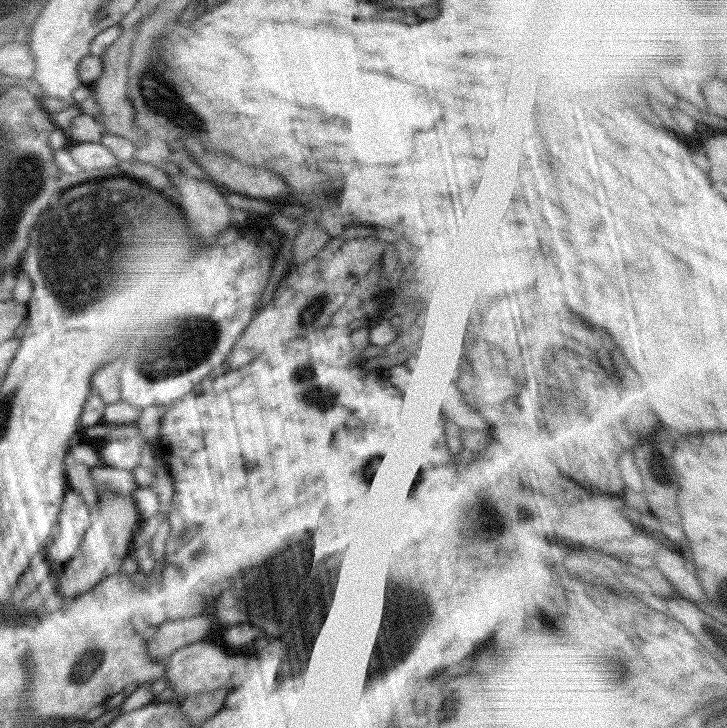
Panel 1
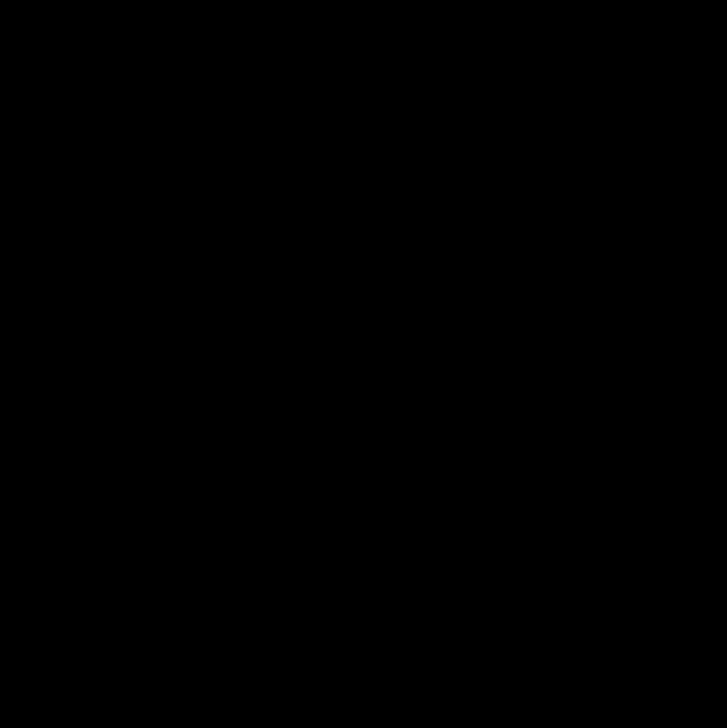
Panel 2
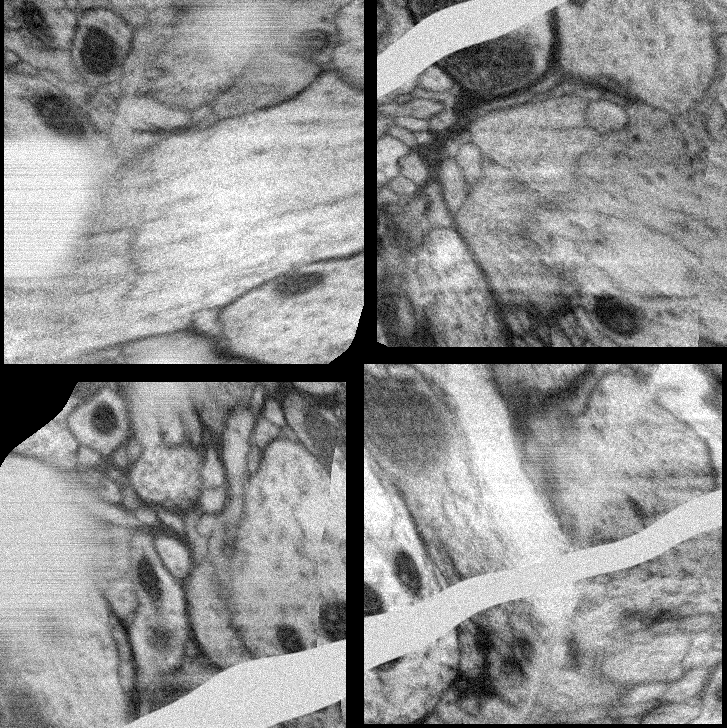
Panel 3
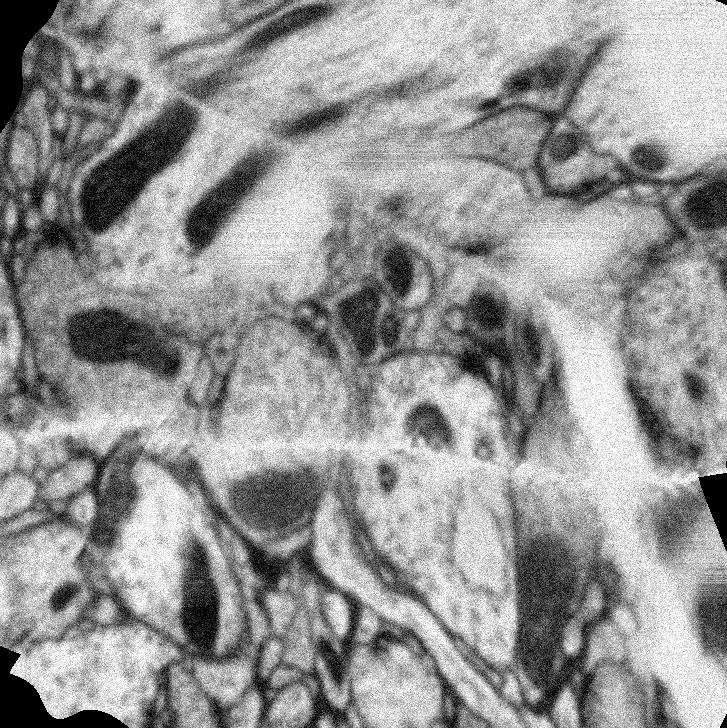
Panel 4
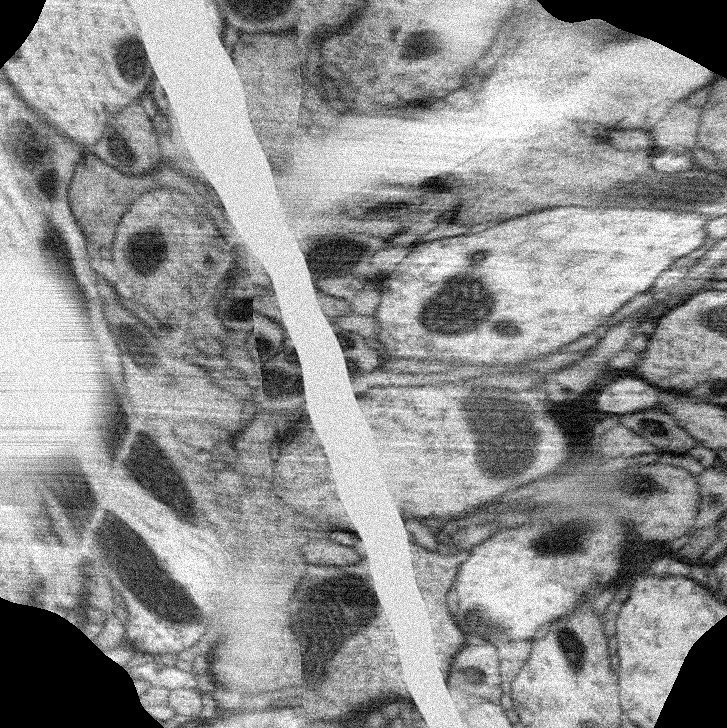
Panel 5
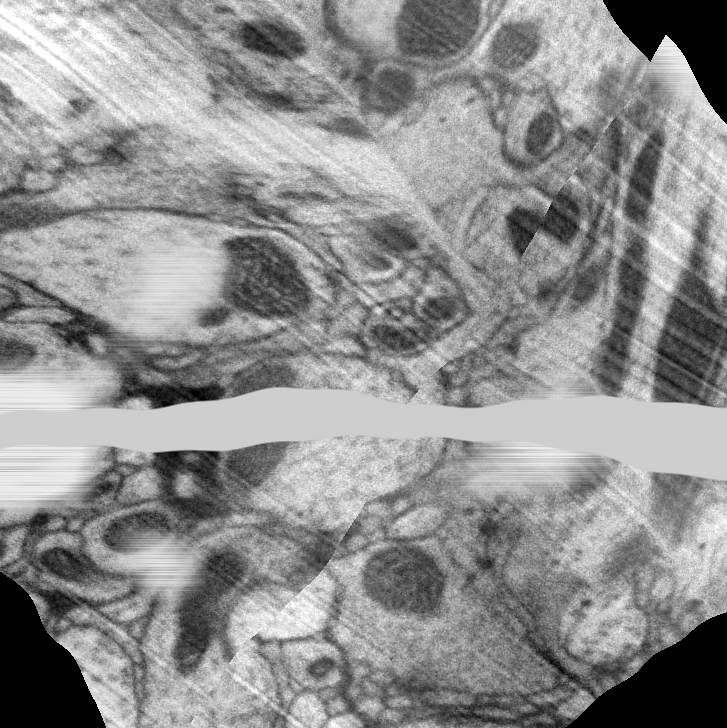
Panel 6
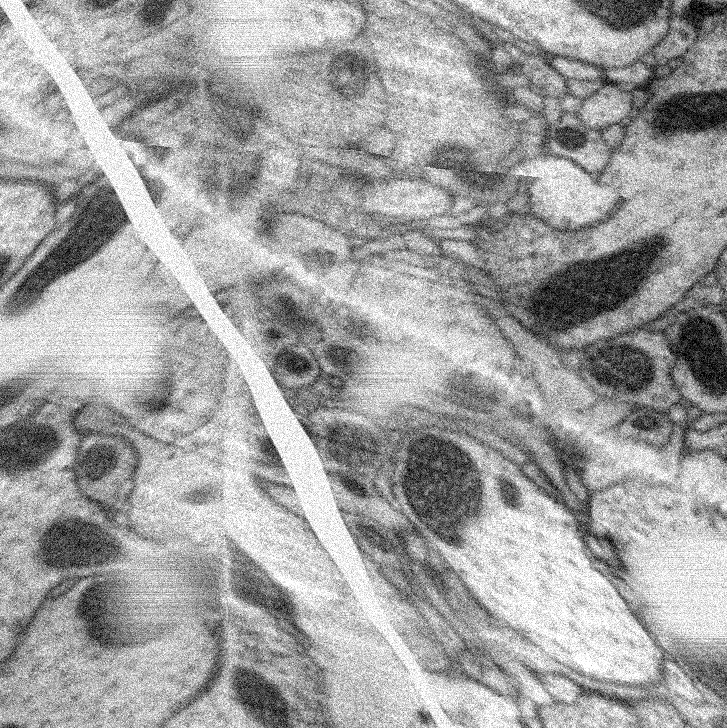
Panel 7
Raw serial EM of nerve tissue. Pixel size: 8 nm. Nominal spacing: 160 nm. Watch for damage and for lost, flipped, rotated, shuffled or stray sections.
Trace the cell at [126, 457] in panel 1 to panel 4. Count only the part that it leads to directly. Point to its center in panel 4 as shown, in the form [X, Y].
[338, 616]

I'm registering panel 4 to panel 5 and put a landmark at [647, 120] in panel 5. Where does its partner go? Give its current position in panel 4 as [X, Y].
[611, 623]

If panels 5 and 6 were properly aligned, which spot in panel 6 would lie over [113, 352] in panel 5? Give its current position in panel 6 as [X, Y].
[597, 310]

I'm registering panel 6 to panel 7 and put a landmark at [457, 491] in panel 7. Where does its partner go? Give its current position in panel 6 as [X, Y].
[231, 282]

